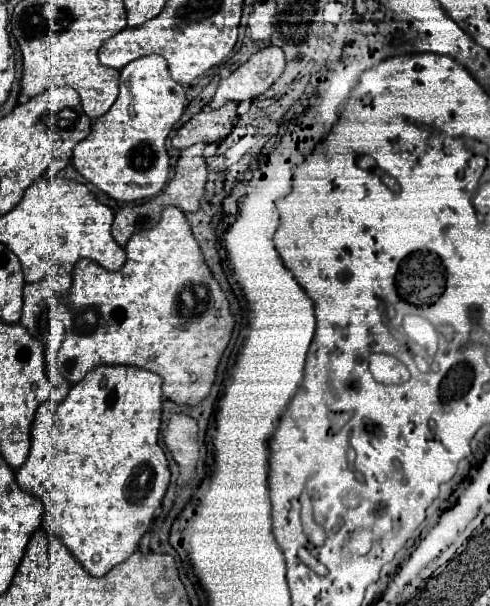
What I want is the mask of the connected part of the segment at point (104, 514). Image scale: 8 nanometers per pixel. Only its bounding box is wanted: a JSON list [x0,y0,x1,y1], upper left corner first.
[17,366,169,576]

